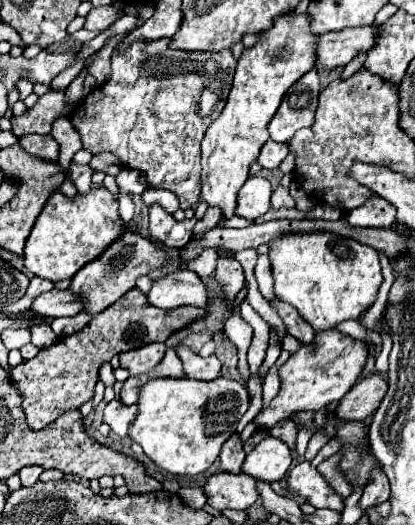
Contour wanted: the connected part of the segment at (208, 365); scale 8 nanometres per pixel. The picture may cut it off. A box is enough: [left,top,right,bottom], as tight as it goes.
[176,345,220,381]

